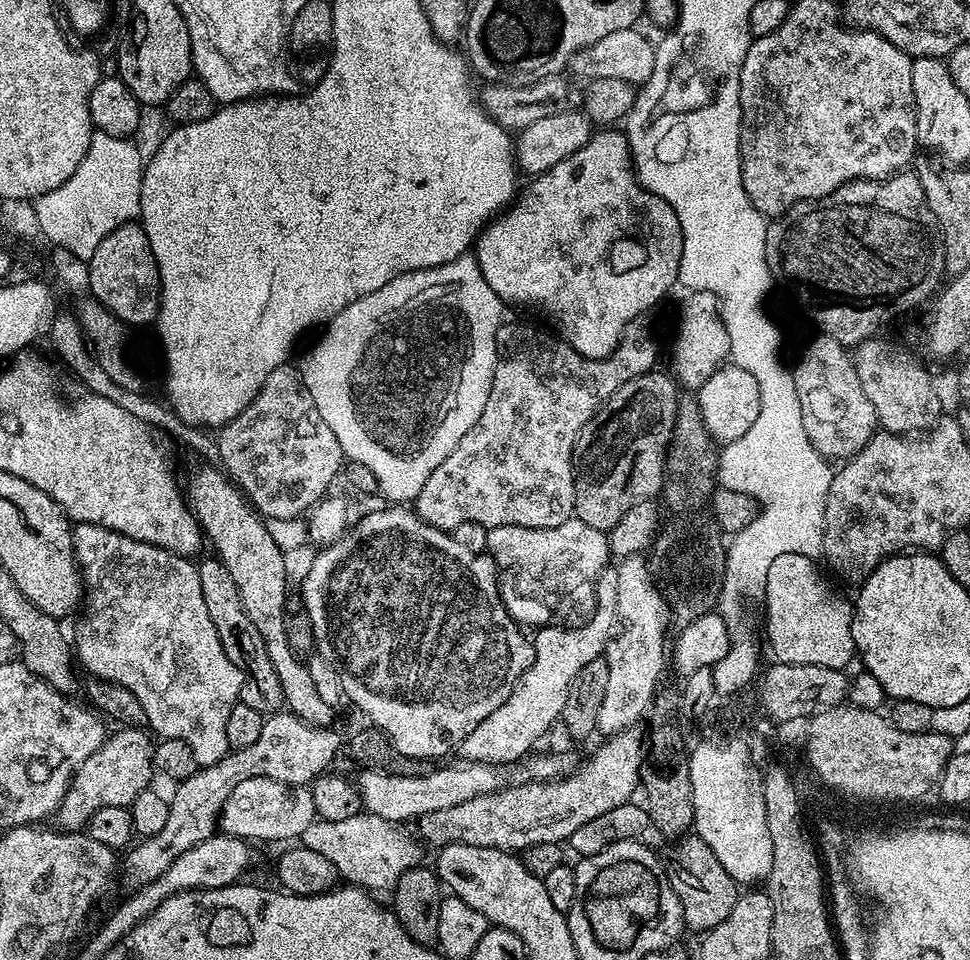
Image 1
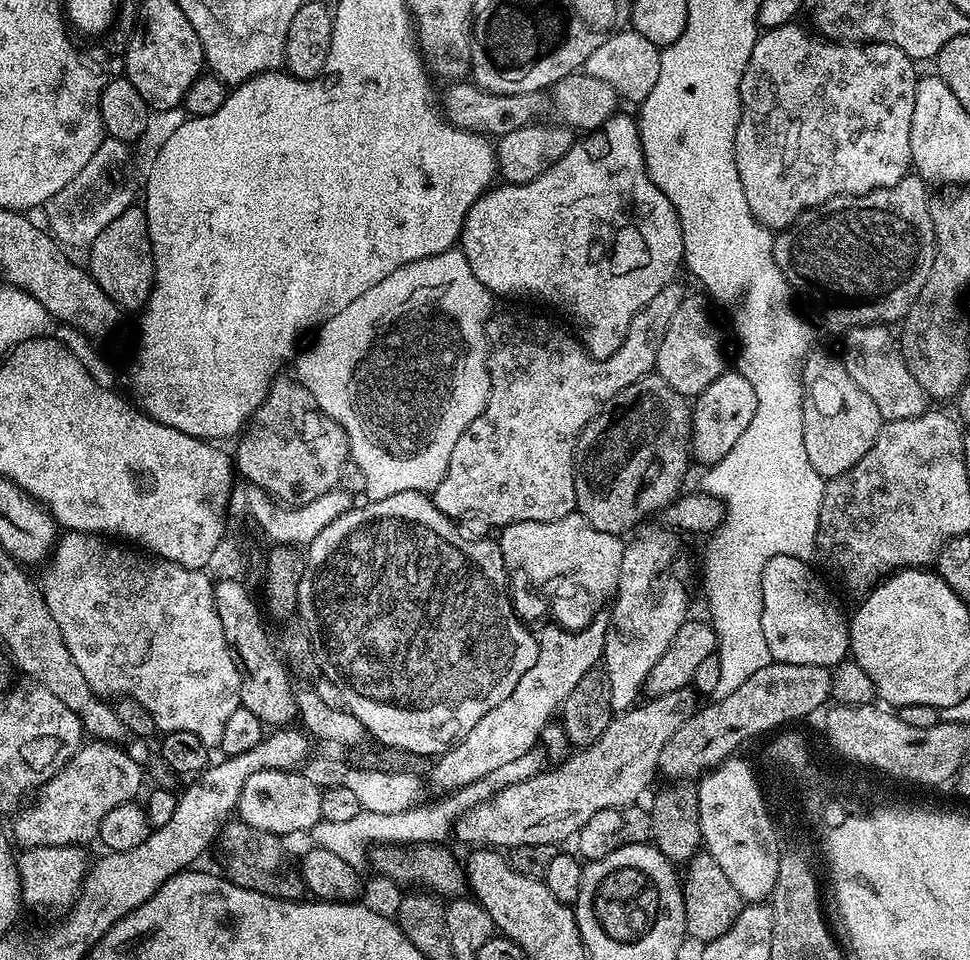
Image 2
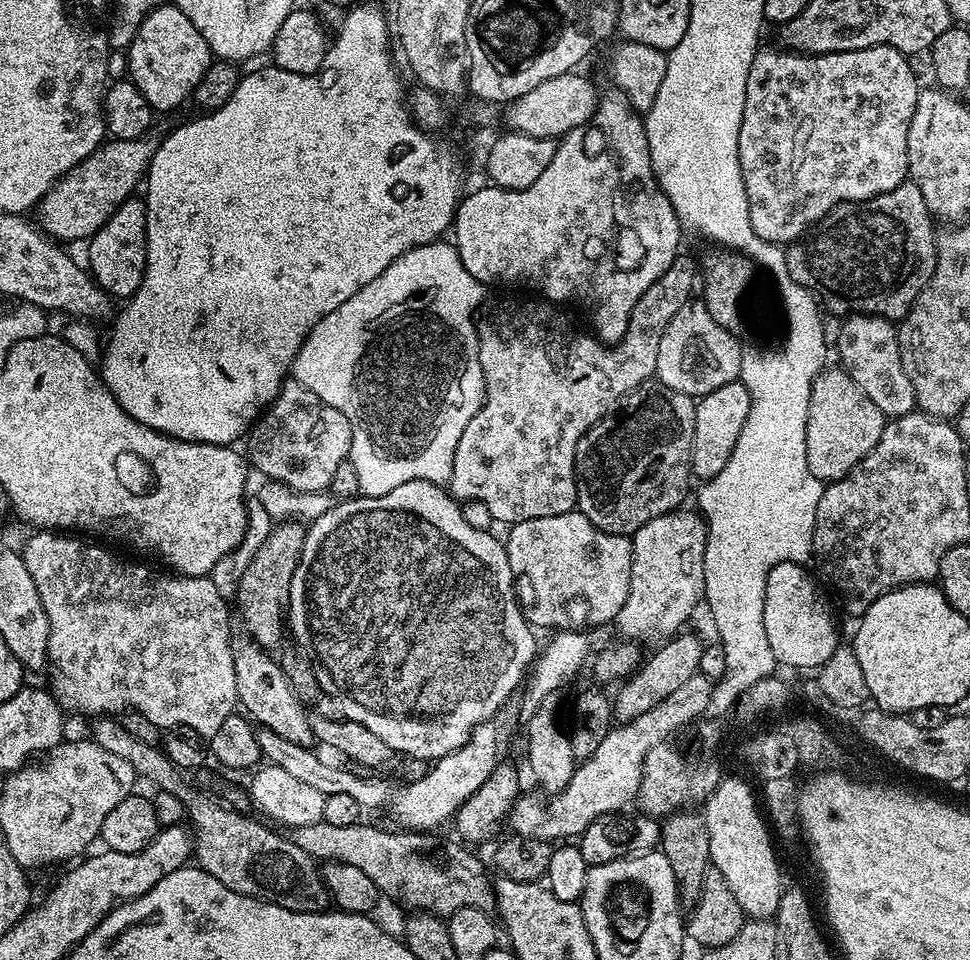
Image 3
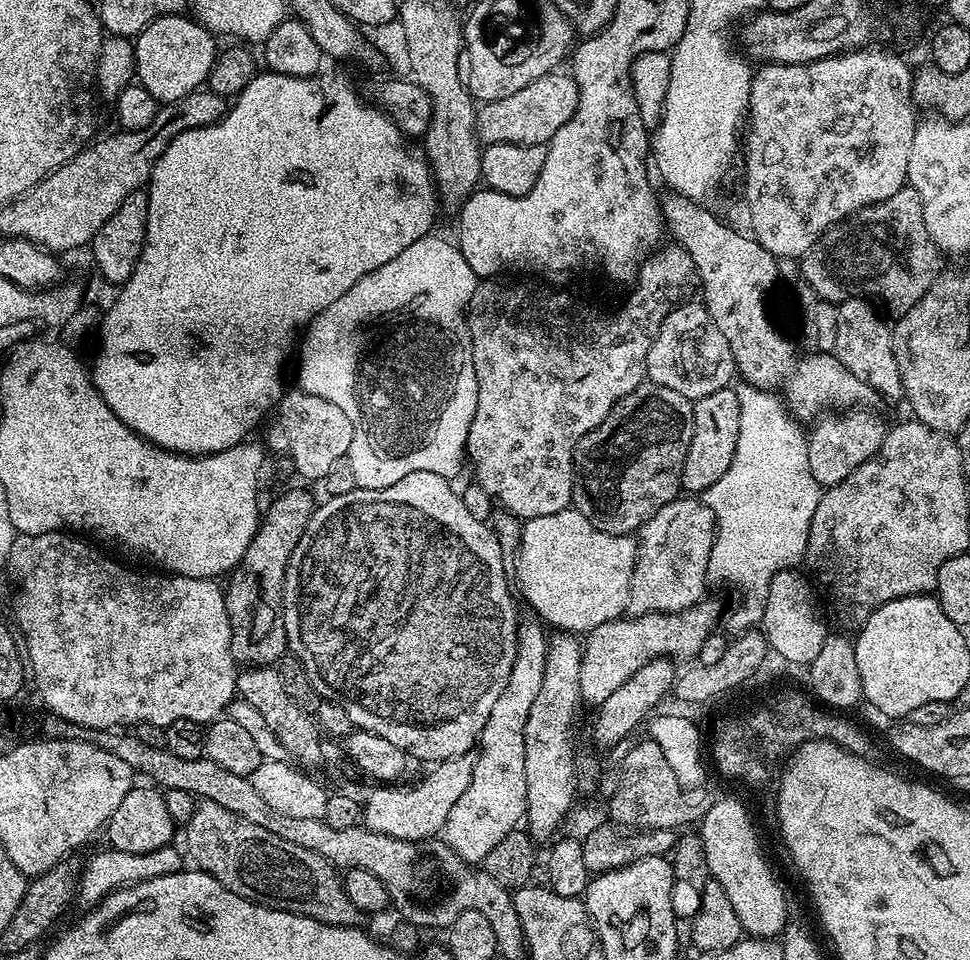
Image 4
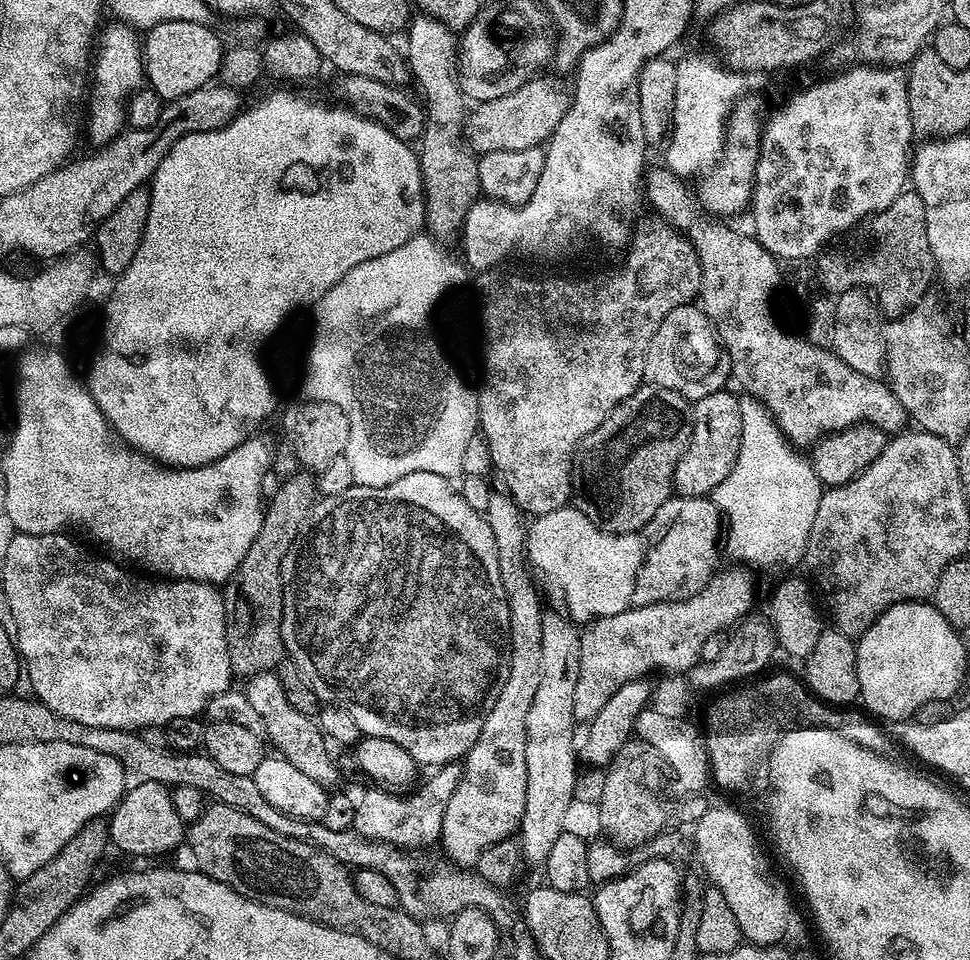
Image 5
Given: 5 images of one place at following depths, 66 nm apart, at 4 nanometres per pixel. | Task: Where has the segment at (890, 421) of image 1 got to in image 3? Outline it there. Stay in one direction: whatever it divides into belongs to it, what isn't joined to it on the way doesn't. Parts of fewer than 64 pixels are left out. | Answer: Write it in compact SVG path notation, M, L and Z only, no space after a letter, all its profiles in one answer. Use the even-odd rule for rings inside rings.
M852 314L840 328L840 360L850 378L882 410L886 418L904 416L916 408L914 386L910 386L910 378L904 369L902 354L898 346L897 325L883 316L871 314Z

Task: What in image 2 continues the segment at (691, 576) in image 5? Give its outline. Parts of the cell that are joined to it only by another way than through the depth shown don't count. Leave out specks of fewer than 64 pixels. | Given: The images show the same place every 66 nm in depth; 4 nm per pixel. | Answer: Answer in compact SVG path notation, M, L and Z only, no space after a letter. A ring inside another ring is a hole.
M663 531L638 537L622 554L620 584L611 601L602 657L602 668L610 680L610 702L616 714L628 711L641 699L650 670L666 654L666 646L674 642L674 634L678 634L690 616L688 592L672 569L680 556L680 540L675 531Z

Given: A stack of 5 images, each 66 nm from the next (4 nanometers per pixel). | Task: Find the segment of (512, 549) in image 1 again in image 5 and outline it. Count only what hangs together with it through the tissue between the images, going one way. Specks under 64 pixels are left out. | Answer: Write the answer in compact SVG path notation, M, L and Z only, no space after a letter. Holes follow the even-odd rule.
M575 506L550 510L535 517L528 530L528 559L537 569L545 568L557 586L564 591L567 613L576 622L590 622L598 616L609 616L626 610L632 604L634 582L644 561L646 540L634 532L607 532Z

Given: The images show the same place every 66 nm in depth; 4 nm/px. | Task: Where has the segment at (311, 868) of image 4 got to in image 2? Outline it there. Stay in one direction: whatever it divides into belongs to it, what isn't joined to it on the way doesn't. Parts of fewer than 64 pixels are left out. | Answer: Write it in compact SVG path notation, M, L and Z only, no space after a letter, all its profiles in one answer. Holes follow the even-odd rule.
M236 820L225 823L218 835L218 848L228 857L224 860L227 879L237 884L240 888L254 890L258 894L273 896L279 900L300 900L305 895L306 889L299 871L288 861L284 853L281 837L272 832L260 832L251 828L243 821Z

